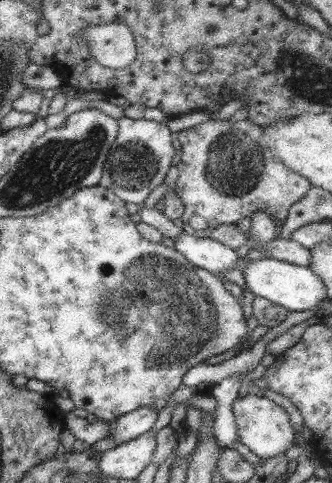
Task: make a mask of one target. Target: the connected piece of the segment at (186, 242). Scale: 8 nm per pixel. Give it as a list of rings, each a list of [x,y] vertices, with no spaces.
[[[182,232],[169,243],[182,253],[182,256],[198,265],[198,268],[206,269],[216,276],[241,264],[241,258],[236,254],[236,250],[224,246],[211,236],[200,238]]]

